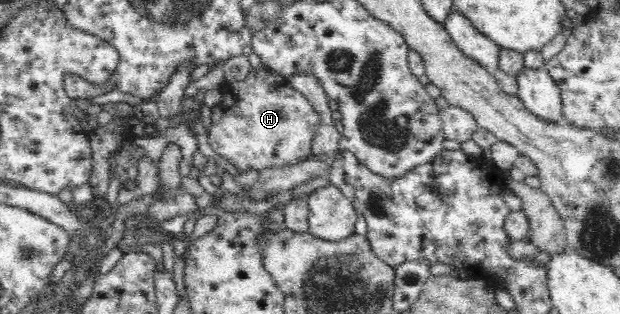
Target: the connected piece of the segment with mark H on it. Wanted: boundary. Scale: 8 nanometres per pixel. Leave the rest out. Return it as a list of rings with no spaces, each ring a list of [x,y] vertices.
[[[262,66],[260,70],[250,68],[246,80],[224,82],[219,86],[222,100],[212,106],[210,128],[207,131],[208,142],[214,152],[226,158],[238,172],[262,172],[269,168],[294,166],[310,157],[313,136],[317,131],[319,116],[313,104],[290,81],[271,68]]]

